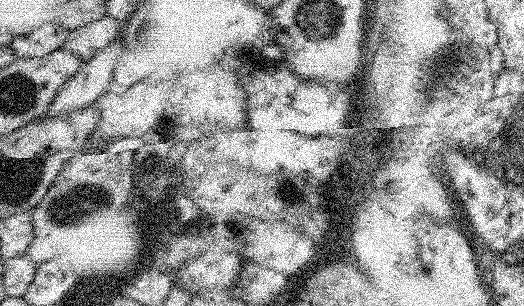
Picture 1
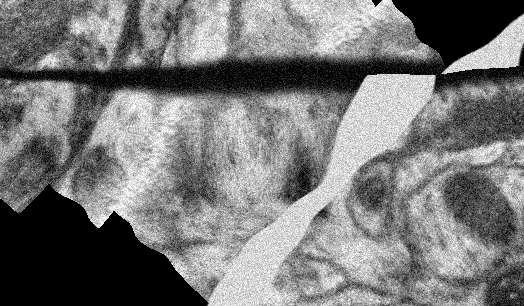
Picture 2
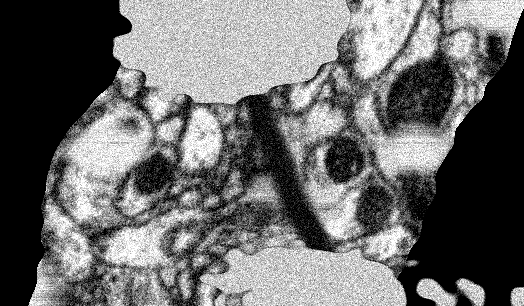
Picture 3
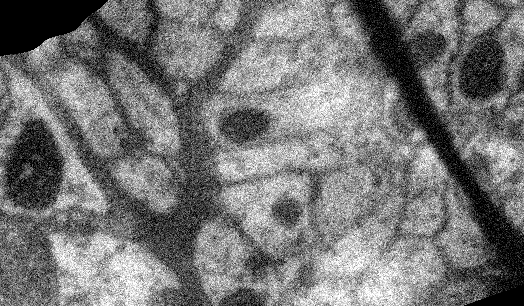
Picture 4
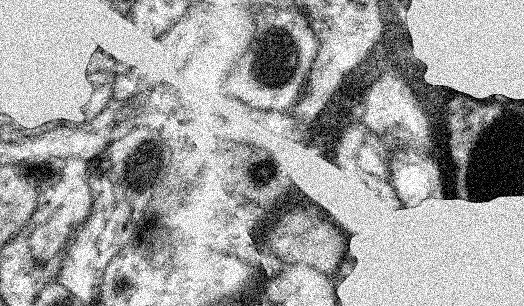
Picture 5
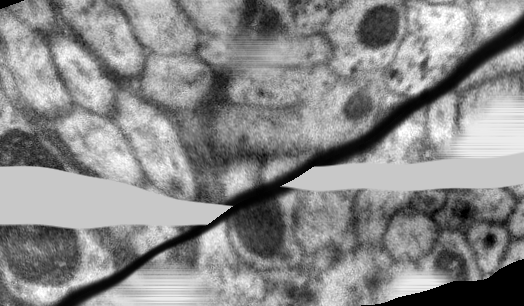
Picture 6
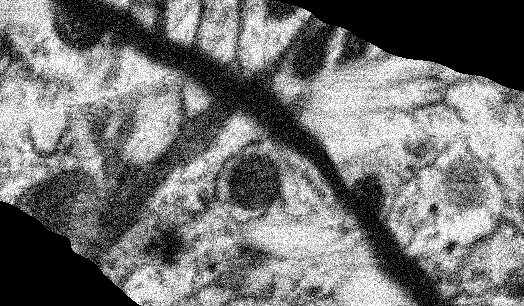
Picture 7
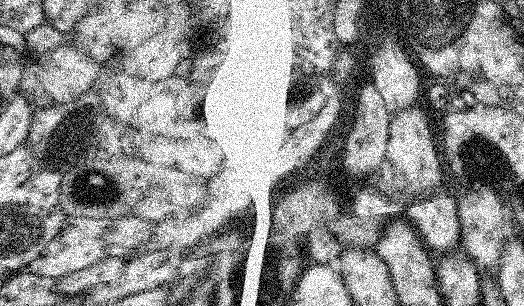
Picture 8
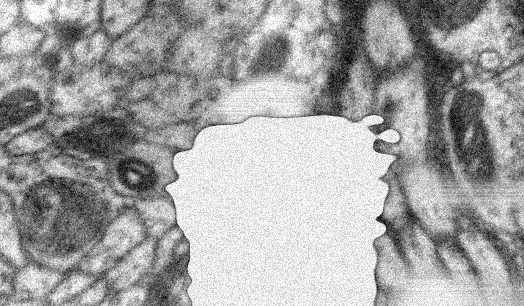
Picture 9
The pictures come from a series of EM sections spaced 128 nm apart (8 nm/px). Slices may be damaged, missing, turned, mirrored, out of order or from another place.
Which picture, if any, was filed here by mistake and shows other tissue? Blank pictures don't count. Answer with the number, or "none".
3

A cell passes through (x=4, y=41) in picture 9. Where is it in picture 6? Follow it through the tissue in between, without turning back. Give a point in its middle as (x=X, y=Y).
(x=491, y=201)

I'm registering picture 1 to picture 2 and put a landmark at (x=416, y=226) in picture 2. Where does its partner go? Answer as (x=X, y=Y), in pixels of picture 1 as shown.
(x=112, y=162)

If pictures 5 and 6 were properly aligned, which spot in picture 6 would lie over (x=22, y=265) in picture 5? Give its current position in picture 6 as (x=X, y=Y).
(x=483, y=5)

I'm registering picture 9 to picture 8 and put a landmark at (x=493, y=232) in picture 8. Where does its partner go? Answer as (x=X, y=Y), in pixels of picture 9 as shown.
(x=454, y=238)

